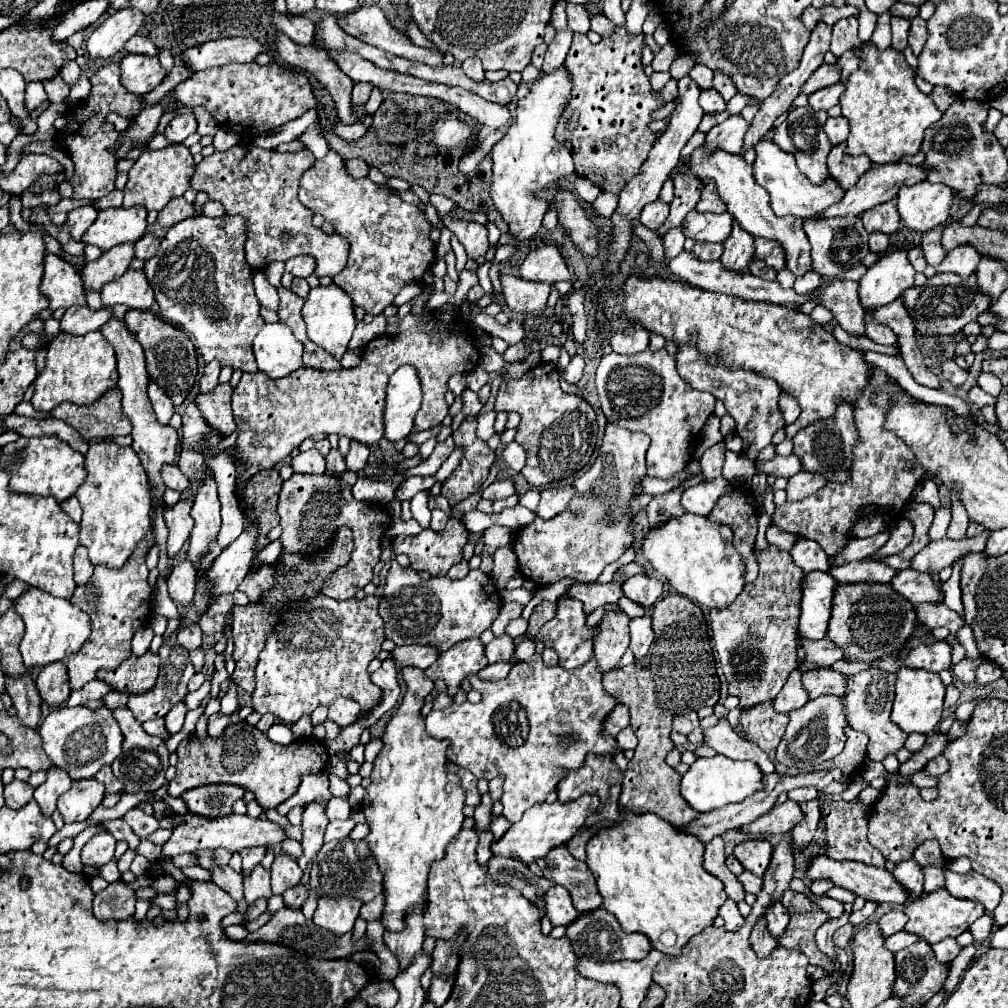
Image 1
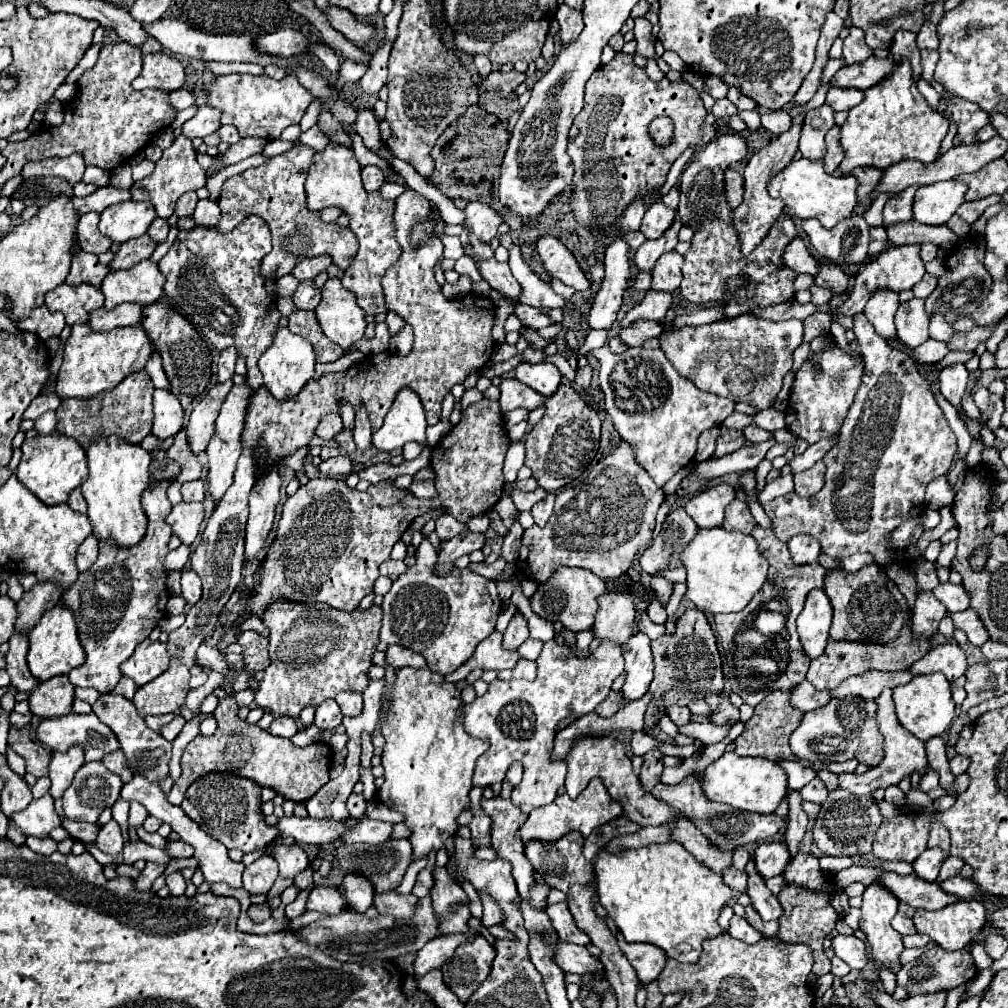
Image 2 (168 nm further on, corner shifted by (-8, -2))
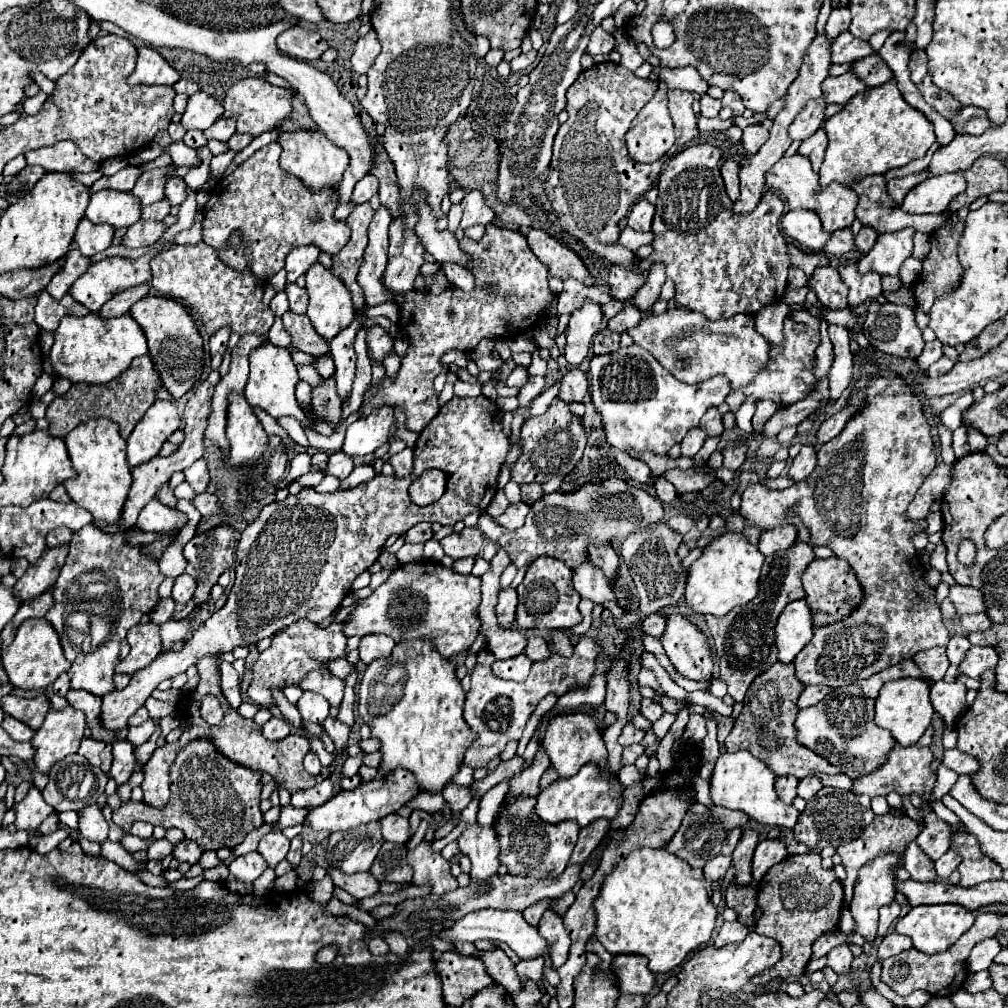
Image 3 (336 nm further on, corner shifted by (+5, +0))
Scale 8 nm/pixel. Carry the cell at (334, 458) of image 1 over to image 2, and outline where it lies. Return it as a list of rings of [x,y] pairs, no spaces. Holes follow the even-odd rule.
[[[344,428],[334,440],[336,440],[338,446],[342,446],[348,454],[352,454],[352,452],[356,450],[356,444],[354,444],[354,438],[352,438],[352,430],[348,430],[348,428]]]

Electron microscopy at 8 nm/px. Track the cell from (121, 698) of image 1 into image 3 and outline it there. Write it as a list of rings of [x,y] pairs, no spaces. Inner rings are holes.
[[[63,673],[58,676],[52,685],[53,692],[59,696],[65,696],[67,692],[71,689],[70,679],[67,673]]]

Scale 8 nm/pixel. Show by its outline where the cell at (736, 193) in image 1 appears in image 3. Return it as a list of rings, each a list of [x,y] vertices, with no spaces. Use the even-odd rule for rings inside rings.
[[[831,266],[817,268],[813,276],[809,278],[811,290],[817,294],[819,302],[829,310],[841,310],[847,308],[847,286],[841,280],[839,272]]]

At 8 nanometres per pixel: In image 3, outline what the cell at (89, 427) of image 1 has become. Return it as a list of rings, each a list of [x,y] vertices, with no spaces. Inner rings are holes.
[[[141,356],[135,358],[131,362],[131,366],[117,376],[113,382],[109,384],[101,384],[101,386],[89,386],[89,384],[73,384],[69,388],[69,392],[65,392],[63,396],[57,396],[45,412],[45,418],[49,420],[49,434],[51,436],[59,436],[65,438],[65,434],[69,434],[69,430],[73,430],[77,424],[87,422],[89,418],[109,418],[113,422],[119,424],[119,434],[127,440],[129,434],[133,432],[135,424],[143,418],[143,414],[147,412],[147,408],[153,404],[155,400],[155,390],[161,386],[159,374],[153,366],[153,360],[149,356]]]

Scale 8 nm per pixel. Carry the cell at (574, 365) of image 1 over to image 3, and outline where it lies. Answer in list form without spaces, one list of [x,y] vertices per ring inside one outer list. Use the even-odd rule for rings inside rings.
[[[571,368],[563,380],[561,380],[561,388],[559,388],[559,396],[569,402],[569,400],[583,400],[587,392],[587,378],[579,368]]]

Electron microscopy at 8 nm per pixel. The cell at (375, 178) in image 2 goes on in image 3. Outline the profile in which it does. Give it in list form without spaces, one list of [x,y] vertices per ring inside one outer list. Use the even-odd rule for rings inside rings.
[[[367,174],[365,178],[361,178],[361,180],[357,182],[351,200],[353,200],[353,202],[359,202],[359,204],[361,204],[361,202],[369,202],[369,198],[371,198],[373,194],[377,194],[377,192],[379,192],[379,182],[377,182],[377,178],[375,178],[373,174]]]

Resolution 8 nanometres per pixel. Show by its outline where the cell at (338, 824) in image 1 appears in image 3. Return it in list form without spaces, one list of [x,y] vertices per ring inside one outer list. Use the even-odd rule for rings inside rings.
[[[391,814],[391,816],[381,818],[379,822],[381,822],[383,840],[387,840],[387,842],[401,842],[401,844],[409,840],[409,820],[407,818]]]

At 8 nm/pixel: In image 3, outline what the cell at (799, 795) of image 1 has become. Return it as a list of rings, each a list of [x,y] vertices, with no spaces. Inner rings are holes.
[[[815,776],[809,778],[801,778],[799,780],[799,788],[797,788],[797,796],[801,796],[803,800],[811,800],[821,788],[821,782]]]

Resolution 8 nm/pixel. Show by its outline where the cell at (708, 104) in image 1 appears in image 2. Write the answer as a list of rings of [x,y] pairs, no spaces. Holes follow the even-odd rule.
[[[722,98],[722,100],[716,100],[716,104],[714,104],[714,108],[712,108],[712,114],[716,116],[716,118],[724,118],[724,116],[734,116],[738,110],[736,110],[736,106],[728,100],[728,98]]]

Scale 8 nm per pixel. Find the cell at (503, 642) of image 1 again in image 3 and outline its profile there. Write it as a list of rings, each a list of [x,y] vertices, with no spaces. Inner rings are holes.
[[[515,588],[501,590],[499,592],[499,604],[497,604],[497,620],[503,628],[513,628],[515,610],[517,610],[517,592],[515,592]]]

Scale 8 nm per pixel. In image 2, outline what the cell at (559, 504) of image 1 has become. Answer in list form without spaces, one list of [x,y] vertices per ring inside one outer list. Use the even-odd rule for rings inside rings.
[[[548,494],[544,500],[534,504],[532,510],[530,510],[530,514],[534,518],[534,524],[544,526],[548,522],[548,518],[552,516],[552,510],[554,510],[554,494]]]

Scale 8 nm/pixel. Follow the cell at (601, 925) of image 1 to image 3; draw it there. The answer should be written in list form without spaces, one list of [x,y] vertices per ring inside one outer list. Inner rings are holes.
[[[617,954],[617,958],[613,958],[613,970],[621,994],[647,994],[653,988],[655,974],[647,964],[649,962],[639,954]]]

